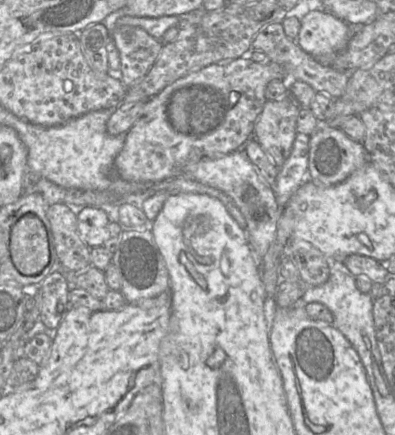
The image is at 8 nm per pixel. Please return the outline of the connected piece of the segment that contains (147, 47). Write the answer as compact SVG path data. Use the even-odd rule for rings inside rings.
M135 26L112 28L111 38L121 61L118 77L125 87L132 86L144 77L163 47L161 41Z

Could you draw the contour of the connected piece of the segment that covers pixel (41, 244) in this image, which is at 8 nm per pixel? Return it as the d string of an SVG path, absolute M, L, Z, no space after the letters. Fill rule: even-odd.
M32 213L22 216L12 227L9 251L15 268L25 276L39 274L49 262L46 229Z

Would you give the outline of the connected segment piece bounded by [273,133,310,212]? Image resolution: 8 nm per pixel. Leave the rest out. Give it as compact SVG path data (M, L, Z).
M297 133L290 156L279 168L273 191L281 212L308 179L309 141L310 135Z

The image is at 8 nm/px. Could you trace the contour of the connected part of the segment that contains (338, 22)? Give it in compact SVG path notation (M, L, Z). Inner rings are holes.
M324 9L310 10L301 19L301 28L296 39L298 45L314 58L337 55L342 52L352 35L365 23L354 23L351 27L345 21Z

